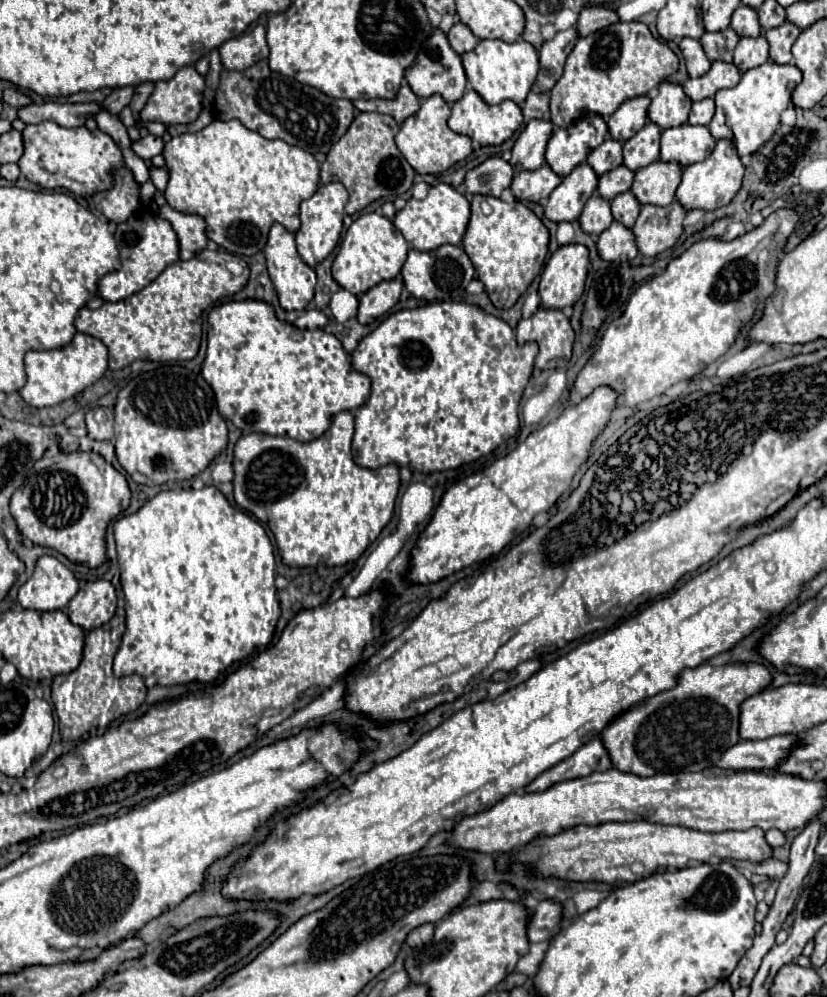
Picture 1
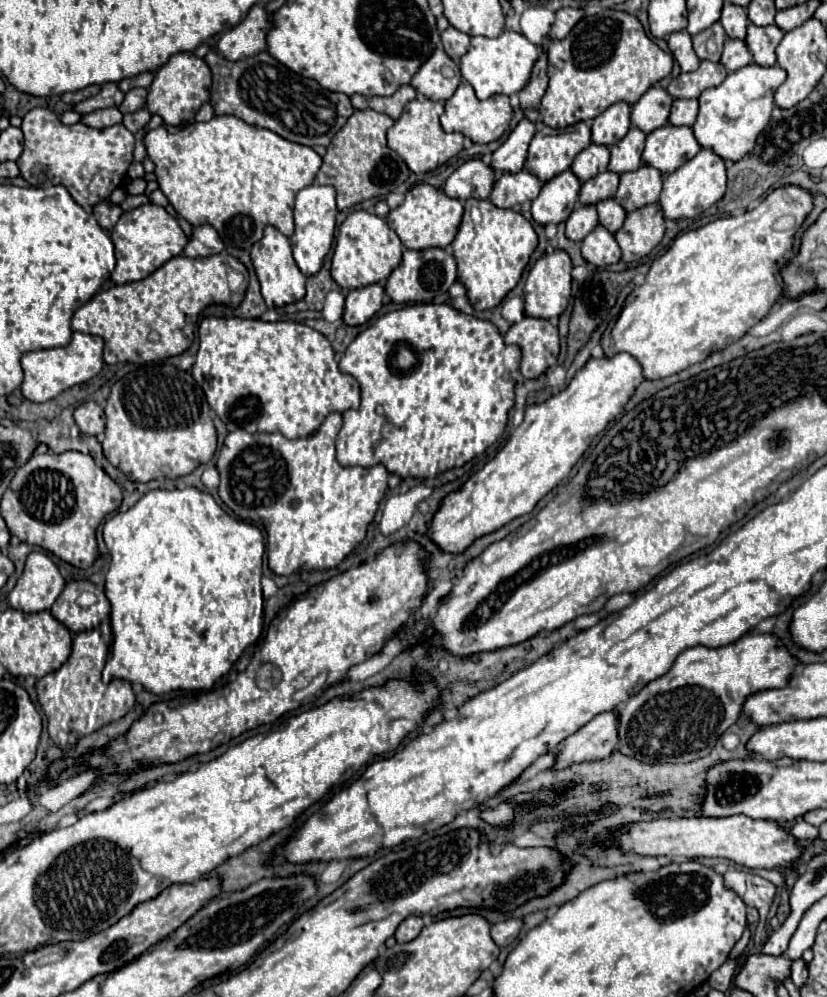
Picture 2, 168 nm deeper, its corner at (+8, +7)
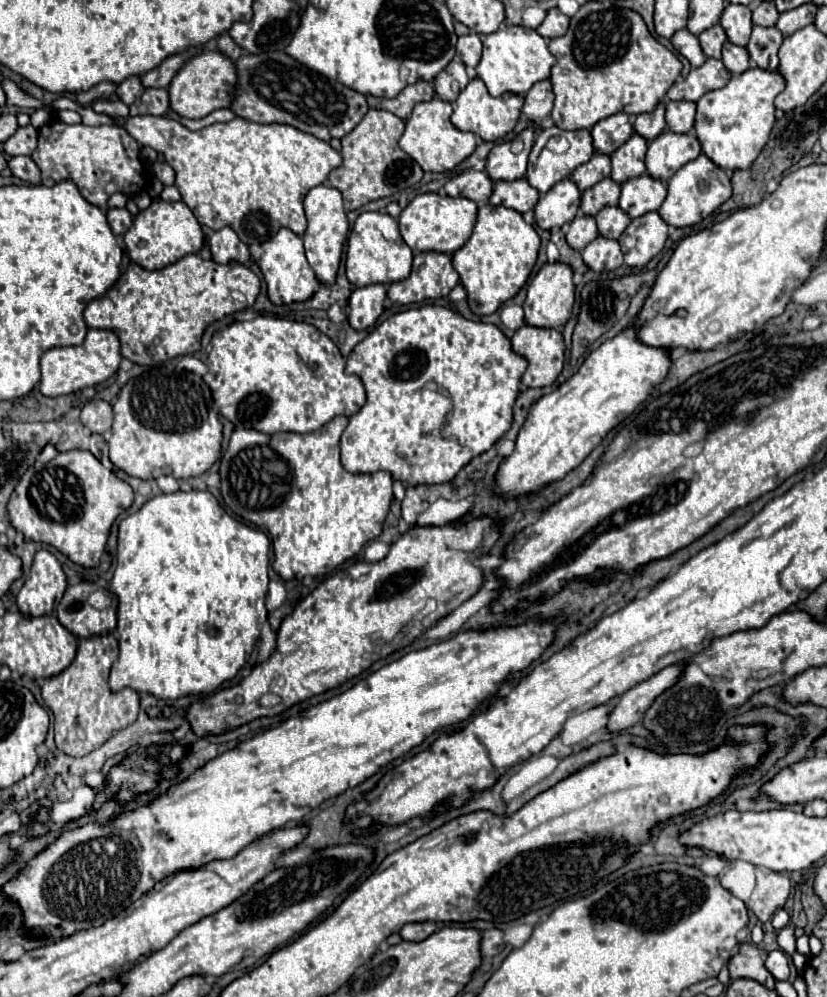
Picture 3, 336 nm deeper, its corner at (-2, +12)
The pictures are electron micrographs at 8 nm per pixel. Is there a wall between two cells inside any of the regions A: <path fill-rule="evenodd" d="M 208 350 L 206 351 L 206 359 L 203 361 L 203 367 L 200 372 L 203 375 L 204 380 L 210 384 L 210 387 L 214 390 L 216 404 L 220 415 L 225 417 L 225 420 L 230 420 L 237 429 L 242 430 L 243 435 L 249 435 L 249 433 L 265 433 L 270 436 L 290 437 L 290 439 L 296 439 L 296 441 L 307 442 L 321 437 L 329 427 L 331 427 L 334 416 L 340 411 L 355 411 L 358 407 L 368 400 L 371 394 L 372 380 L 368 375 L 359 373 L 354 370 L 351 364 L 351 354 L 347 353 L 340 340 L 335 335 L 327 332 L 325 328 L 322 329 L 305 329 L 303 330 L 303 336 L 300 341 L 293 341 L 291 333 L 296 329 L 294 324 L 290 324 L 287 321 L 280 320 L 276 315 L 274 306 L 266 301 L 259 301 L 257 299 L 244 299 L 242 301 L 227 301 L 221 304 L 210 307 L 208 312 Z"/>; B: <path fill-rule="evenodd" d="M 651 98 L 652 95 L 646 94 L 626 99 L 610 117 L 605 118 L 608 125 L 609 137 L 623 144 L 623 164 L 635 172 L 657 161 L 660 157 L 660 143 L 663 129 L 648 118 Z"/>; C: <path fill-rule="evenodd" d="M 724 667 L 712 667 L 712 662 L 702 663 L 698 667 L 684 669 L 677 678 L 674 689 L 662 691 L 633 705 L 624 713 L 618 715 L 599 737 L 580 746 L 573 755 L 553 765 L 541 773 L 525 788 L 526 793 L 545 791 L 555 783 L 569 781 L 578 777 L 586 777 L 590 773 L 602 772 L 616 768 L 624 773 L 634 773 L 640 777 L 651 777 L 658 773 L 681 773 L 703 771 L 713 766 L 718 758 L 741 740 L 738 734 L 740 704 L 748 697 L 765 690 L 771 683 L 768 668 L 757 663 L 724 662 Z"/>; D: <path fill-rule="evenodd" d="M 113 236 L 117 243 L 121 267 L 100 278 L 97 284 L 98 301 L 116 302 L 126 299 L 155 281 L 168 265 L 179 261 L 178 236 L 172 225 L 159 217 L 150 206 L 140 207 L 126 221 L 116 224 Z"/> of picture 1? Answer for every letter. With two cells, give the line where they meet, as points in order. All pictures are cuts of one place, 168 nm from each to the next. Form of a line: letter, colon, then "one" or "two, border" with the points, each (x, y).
A: one
B: two, border (648, 119), (630, 138), (622, 143)
C: two, border (598, 738), (601, 740), (613, 767)
D: one

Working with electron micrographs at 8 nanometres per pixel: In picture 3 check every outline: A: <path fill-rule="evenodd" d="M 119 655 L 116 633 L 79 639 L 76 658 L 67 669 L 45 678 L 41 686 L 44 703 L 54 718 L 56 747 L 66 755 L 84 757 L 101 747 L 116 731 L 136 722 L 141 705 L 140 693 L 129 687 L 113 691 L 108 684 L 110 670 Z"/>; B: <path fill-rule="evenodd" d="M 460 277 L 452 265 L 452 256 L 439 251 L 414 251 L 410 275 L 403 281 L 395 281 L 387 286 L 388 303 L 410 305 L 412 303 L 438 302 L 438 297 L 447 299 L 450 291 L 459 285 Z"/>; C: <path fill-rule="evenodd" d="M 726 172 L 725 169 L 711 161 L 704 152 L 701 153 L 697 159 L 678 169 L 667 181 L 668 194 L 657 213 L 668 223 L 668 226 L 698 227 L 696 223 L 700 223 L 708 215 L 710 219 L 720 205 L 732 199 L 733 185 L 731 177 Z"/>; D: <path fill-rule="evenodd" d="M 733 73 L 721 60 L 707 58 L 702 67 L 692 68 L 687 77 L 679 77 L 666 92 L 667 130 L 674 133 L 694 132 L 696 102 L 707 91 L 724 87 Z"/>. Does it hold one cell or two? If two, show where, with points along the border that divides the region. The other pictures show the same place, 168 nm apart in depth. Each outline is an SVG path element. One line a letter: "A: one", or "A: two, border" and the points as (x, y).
A: one
B: one
C: one
D: two, border (666, 100), (685, 99), (695, 102)

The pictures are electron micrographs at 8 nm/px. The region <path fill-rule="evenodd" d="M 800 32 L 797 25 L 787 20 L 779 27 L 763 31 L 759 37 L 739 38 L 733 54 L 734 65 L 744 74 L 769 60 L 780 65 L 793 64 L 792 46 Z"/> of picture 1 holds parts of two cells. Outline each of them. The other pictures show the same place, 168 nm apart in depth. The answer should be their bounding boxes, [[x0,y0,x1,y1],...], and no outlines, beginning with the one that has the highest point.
[[763,20,800,65],[733,33,770,74]]

